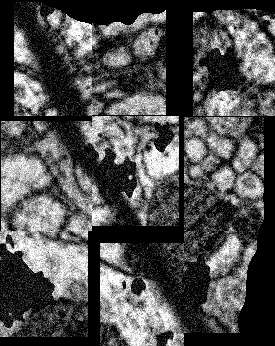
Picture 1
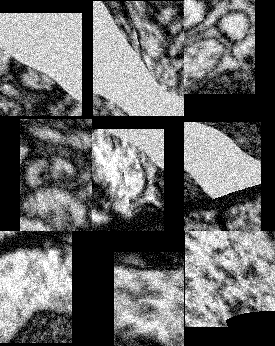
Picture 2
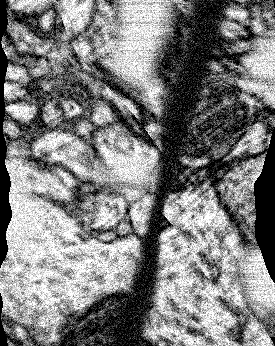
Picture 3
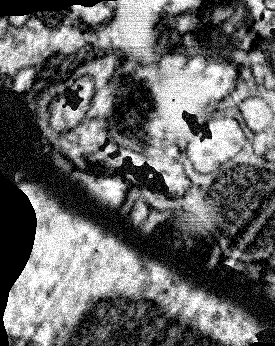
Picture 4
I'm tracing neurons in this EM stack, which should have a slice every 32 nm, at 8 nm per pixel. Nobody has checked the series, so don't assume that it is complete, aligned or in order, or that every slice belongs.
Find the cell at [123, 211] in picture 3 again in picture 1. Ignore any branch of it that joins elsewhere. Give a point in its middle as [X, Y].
[41, 216]

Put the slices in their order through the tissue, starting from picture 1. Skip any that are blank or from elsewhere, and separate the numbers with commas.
1, 2, 4, 3

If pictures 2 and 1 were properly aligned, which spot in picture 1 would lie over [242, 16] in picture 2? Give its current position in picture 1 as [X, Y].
[203, 142]

